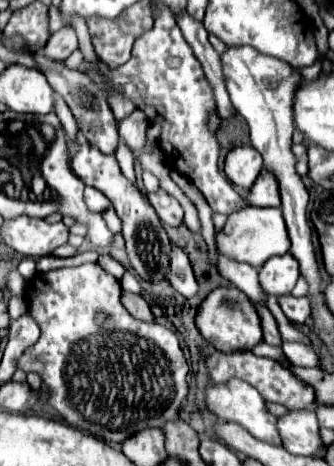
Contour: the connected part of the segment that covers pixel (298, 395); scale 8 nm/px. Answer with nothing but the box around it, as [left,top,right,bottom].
[206,352,314,408]

